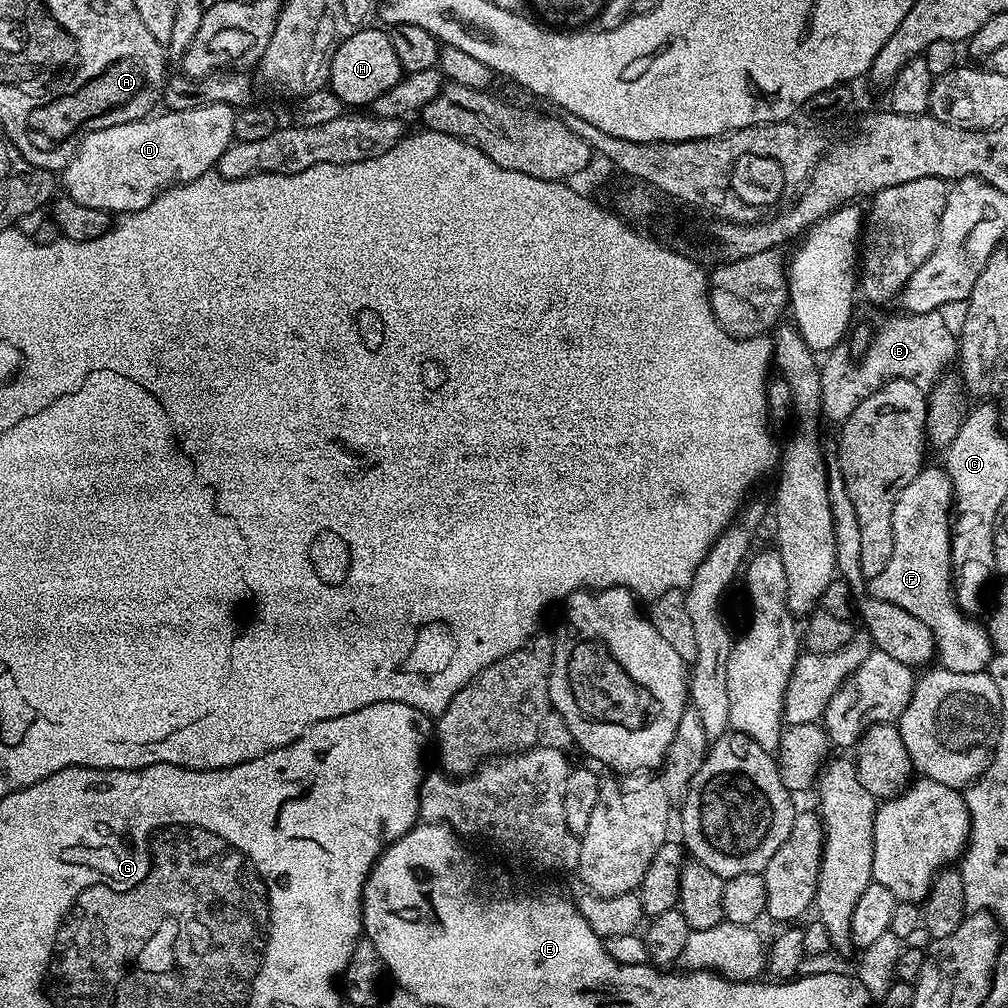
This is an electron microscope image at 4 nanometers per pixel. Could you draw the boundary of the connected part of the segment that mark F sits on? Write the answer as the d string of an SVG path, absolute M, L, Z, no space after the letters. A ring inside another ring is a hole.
M925 466L918 478L898 494L894 502L894 554L886 570L867 581L867 591L876 599L894 603L921 619L933 632L939 667L958 674L987 669L992 660L992 640L983 623L967 620L954 599L952 583L952 483L943 467Z

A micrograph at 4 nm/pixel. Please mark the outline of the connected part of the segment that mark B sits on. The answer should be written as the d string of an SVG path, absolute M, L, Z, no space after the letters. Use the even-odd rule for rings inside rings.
M943 311L899 315L874 332L860 360L855 360L851 350L845 346L837 346L823 357L820 364L822 406L825 419L833 420L833 425L844 424L846 418L854 414L858 402L870 398L870 394L886 382L906 378L915 380L921 386L931 385L947 369L944 367L948 364L948 356L957 355L958 336L947 328Z

